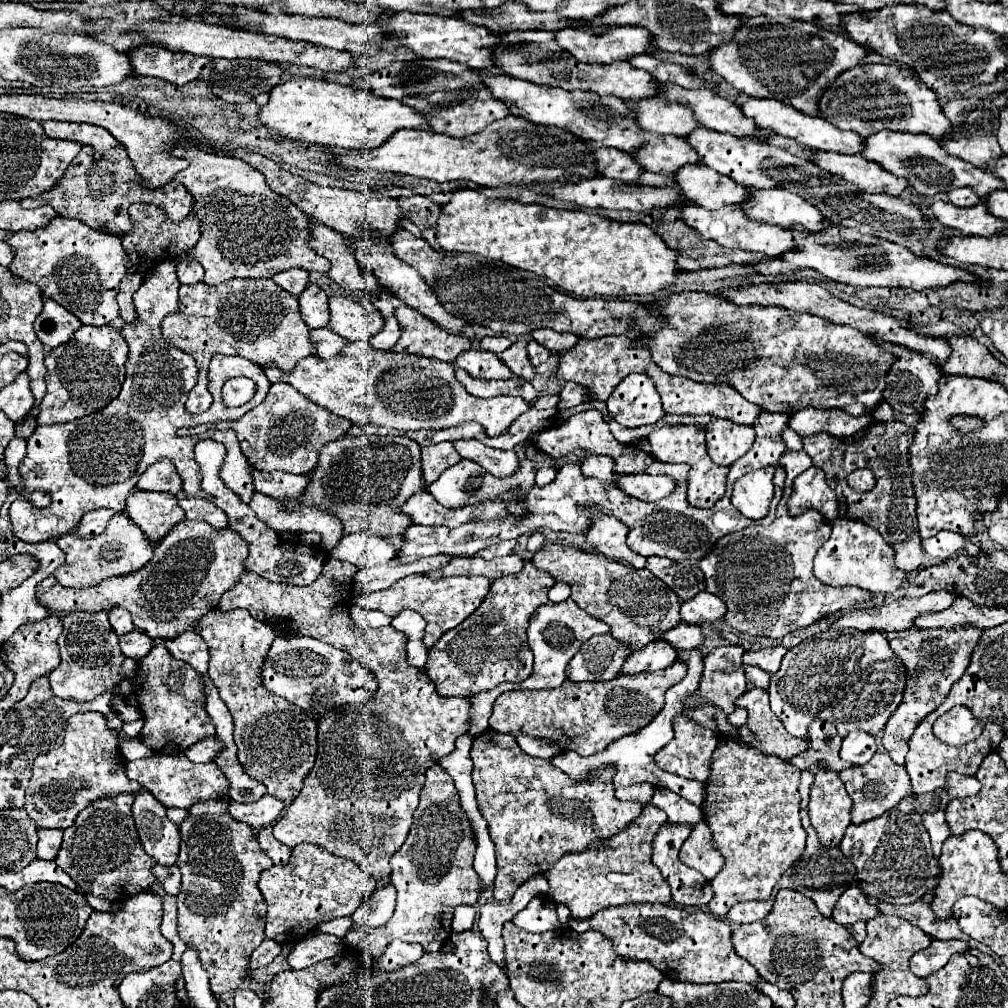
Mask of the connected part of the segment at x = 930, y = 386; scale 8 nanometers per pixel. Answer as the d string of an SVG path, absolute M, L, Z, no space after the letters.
M878 342L878 344L884 350L894 352L898 356L896 366L888 372L888 378L886 378L884 400L888 404L892 404L898 414L922 414L926 398L936 396L936 392L938 392L940 378L944 376L942 368L936 362L932 362L930 358L926 358L922 354L916 354L916 352L908 350L908 348L904 348L904 346L888 346L888 342Z

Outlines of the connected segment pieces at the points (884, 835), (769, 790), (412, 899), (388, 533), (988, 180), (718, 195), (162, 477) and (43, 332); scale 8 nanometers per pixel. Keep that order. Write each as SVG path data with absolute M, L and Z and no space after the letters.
M952 772L946 778L946 786L948 788L942 788L934 794L912 794L880 818L862 822L858 826L848 826L840 842L840 850L856 866L858 884L862 886L868 898L890 904L912 904L936 888L938 866L932 856L930 836L922 824L922 816L930 810L944 810L946 804L954 798L976 796L976 792L980 790L980 782L974 776Z
M720 742L712 758L712 774L706 782L706 800L702 804L704 818L714 834L714 844L726 858L724 870L710 882L714 896L708 902L708 910L726 918L728 910L740 902L766 902L770 900L772 888L780 882L784 872L804 854L806 832L800 824L800 770L776 756L766 756L760 750L750 750L742 742Z
M434 764L426 770L426 782L408 838L390 858L390 882L398 890L394 916L370 932L368 954L380 954L392 940L416 942L424 952L438 952L452 932L454 908L458 904L474 904L480 898L480 880L472 870L474 850L472 830L460 810L456 788L440 764Z
M390 436L390 440L386 440L384 444L362 444L356 446L356 440L334 440L328 442L320 454L318 454L318 464L316 468L308 474L310 484L306 486L306 490L302 492L302 496L298 498L280 498L282 508L288 510L300 510L306 506L312 506L316 510L328 512L332 516L336 516L342 522L342 534L354 534L358 530L366 530L372 532L380 538L404 538L404 530L408 530L412 526L412 520L402 512L404 502L414 496L420 490L426 490L426 482L422 478L422 470L420 470L420 446L410 440L410 438L394 438Z
M880 130L864 140L862 156L878 162L884 170L890 174L902 176L908 180L908 184L916 190L916 194L924 198L934 198L940 192L950 192L954 188L972 186L980 198L986 198L992 190L1004 188L1004 182L1000 182L996 176L988 174L982 168L976 168L962 158L950 156L932 136L928 134L908 134L908 132L892 132L892 130Z
M702 162L682 166L676 170L674 180L688 200L708 210L716 210L726 204L740 204L746 200L748 192L746 186L732 182L732 178L718 174Z
M158 460L152 466L146 468L144 474L140 474L140 480L136 484L138 490L154 490L154 492L170 492L178 494L182 490L182 480L172 466L170 460Z
M50 298L44 300L44 310L34 322L40 342L50 348L56 348L68 342L80 326L82 324L74 314L70 314L68 310L64 310L60 304L52 302Z

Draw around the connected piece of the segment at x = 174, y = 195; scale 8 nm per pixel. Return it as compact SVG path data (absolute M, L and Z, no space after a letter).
M82 146L78 156L66 168L64 178L52 190L48 190L36 198L22 200L22 206L24 208L38 208L38 206L48 204L60 216L76 218L98 232L122 236L134 228L134 220L128 214L128 208L134 202L148 202L154 206L162 206L164 216L170 222L182 222L192 210L192 196L184 190L184 186L180 182L172 180L160 188L146 188L144 180L136 174L124 148L110 150L106 158L102 158L100 162L94 162L90 146Z

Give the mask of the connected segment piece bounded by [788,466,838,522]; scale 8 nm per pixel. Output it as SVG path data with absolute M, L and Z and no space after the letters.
M808 468L794 482L794 494L790 498L792 516L804 512L806 508L816 508L830 522L836 520L838 502L834 492L828 488L824 480L824 472L820 468Z

